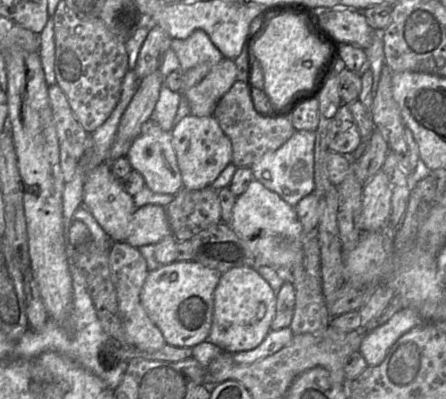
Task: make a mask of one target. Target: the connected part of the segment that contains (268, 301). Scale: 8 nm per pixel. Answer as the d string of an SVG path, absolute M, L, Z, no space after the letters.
M235 267L222 273L213 294L212 324L207 340L223 352L255 349L271 331L271 323L276 314L276 294L252 267Z

